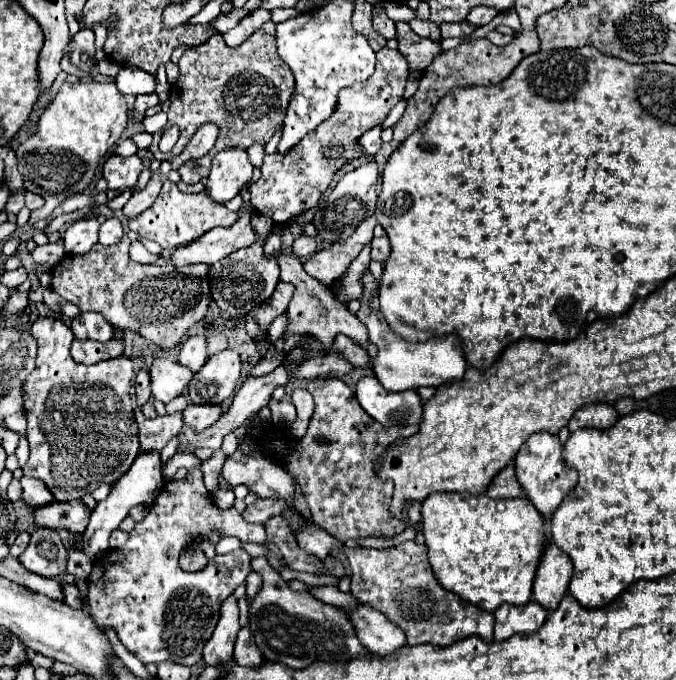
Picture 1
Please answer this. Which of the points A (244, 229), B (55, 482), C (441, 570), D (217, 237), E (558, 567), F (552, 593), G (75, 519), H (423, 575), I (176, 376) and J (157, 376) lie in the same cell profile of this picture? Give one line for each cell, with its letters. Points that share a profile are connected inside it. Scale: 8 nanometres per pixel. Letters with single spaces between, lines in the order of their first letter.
A D
B
C
E F
G
H
I J

